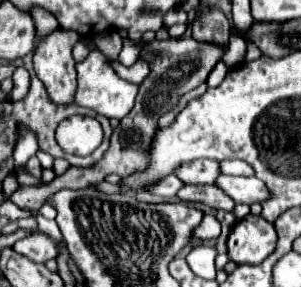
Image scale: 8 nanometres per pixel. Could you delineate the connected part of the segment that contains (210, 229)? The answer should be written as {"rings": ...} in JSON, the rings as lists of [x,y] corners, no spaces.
{"rings":[[[204,216],[202,222],[192,232],[192,236],[200,238],[200,240],[212,240],[218,234],[220,234],[220,226],[218,226],[218,220],[214,216]]]}

